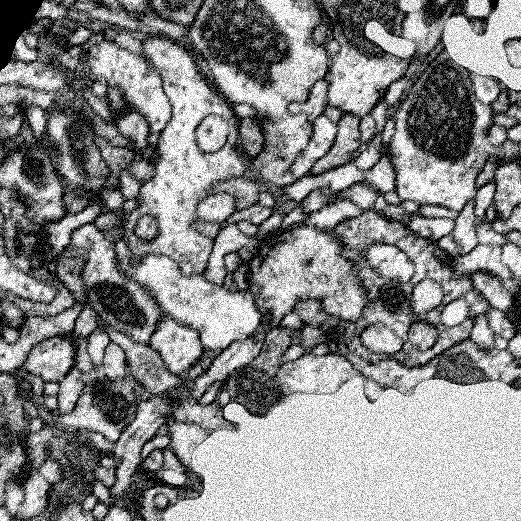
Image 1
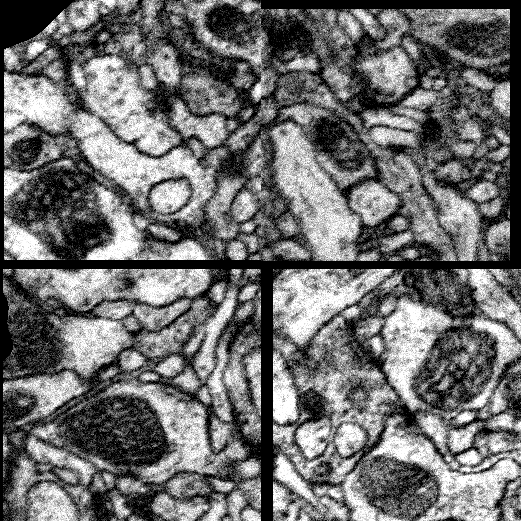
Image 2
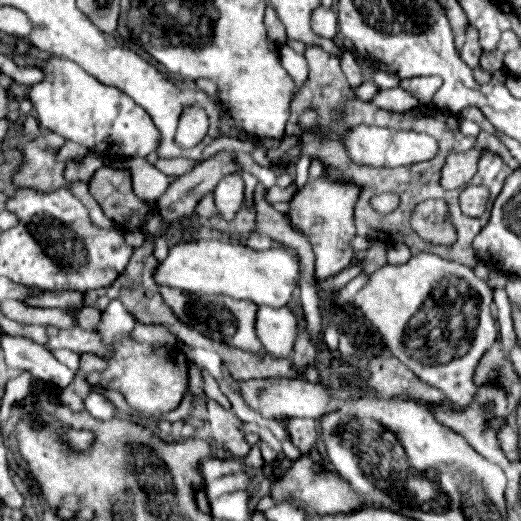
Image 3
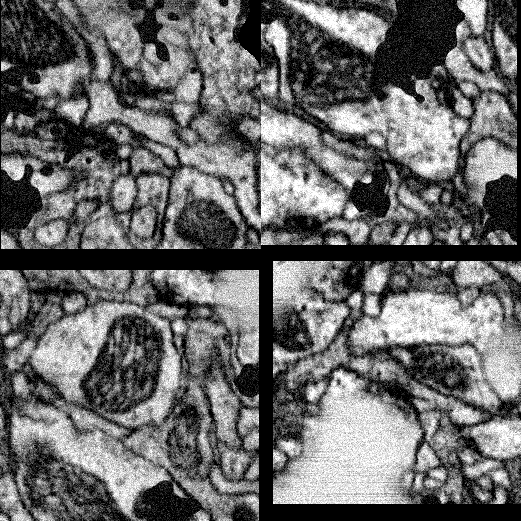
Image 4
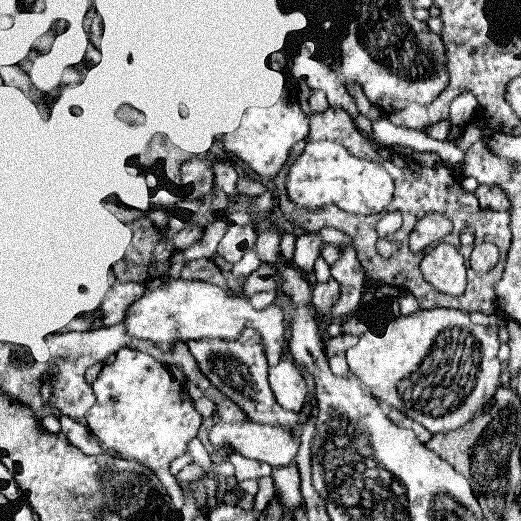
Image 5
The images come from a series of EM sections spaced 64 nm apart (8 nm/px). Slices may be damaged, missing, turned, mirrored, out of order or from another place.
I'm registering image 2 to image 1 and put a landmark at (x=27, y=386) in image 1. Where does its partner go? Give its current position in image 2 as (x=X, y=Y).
(x=427, y=57)

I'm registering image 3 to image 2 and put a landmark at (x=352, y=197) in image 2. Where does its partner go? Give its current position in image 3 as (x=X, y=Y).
(x=258, y=308)

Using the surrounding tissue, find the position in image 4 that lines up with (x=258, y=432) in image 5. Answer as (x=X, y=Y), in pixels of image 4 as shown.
(x=486, y=429)

